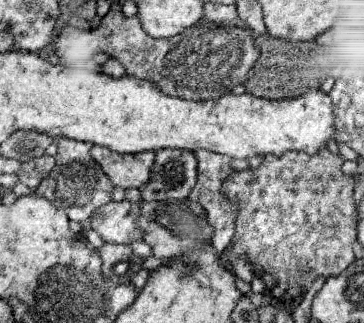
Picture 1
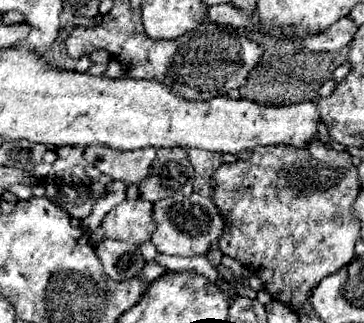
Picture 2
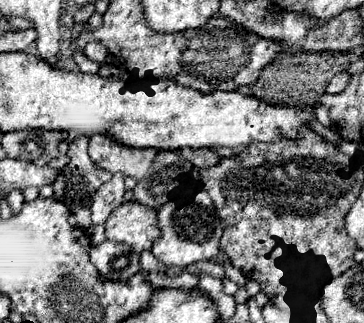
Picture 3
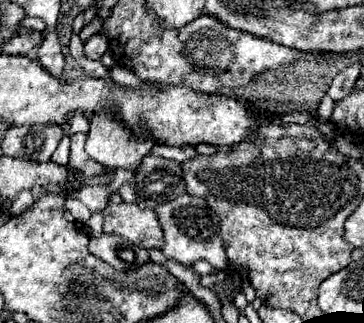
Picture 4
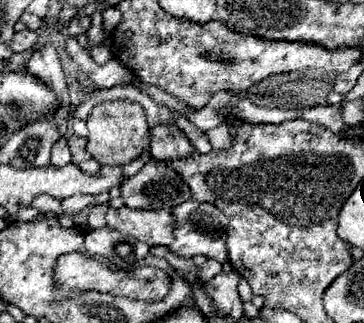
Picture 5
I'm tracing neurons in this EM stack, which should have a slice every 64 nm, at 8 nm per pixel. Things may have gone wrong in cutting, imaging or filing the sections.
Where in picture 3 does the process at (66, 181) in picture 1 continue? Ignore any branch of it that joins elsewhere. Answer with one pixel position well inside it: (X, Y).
(74, 185)

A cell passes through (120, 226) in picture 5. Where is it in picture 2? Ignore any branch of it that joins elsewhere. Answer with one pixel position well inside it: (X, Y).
(131, 221)

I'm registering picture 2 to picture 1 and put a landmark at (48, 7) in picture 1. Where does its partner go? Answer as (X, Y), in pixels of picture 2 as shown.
(51, 3)

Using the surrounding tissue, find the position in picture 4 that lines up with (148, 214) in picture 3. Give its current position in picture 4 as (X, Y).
(140, 213)

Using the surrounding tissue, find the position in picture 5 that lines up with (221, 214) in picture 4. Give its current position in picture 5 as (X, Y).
(226, 216)

